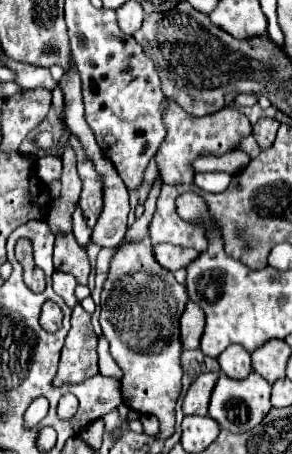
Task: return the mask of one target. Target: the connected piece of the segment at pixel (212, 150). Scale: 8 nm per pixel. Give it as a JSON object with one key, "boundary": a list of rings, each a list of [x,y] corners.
{"boundary":[[[165,98],[163,102],[163,126],[167,136],[155,154],[159,176],[165,184],[193,184],[193,160],[199,156],[223,156],[239,146],[243,138],[251,134],[251,122],[237,108],[223,108],[209,116],[191,116],[177,102]]]}

